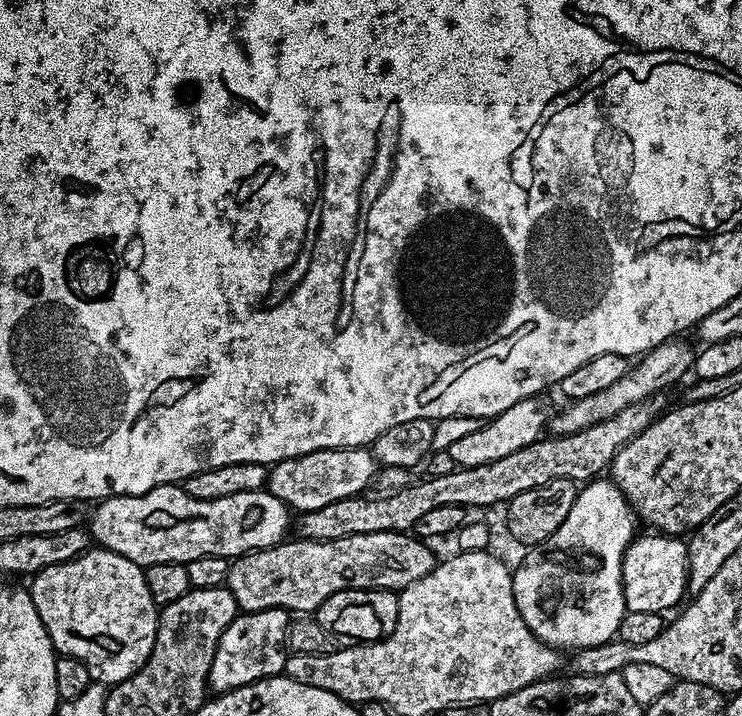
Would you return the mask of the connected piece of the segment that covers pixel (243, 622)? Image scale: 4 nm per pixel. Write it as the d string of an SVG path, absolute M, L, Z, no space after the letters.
M271 608L257 612L240 612L226 626L222 638L218 638L218 650L214 650L214 662L210 662L208 686L213 693L232 692L256 680L278 676L288 661L288 626L290 613L287 608Z

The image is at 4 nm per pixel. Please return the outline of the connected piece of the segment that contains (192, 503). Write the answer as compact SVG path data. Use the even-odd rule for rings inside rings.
M174 483L163 484L141 496L107 496L91 509L90 531L99 547L122 554L122 558L130 558L130 562L135 564L147 566L158 562L178 562L188 565L194 558L203 556L235 558L245 556L247 552L257 552L259 548L273 548L289 535L288 516L290 509L266 490L203 500L194 498L179 483Z

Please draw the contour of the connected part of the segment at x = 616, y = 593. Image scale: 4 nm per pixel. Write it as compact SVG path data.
M597 478L587 481L577 491L574 506L566 514L566 522L540 544L531 545L524 561L512 572L512 593L522 614L522 622L530 626L537 640L557 650L589 648L606 643L620 631L620 623L626 611L624 607L624 579L622 562L624 552L637 535L638 517L618 485L611 479Z

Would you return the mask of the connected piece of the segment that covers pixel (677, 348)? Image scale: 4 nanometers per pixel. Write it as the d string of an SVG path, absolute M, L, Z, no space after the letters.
M673 338L657 348L651 348L629 367L628 373L612 386L590 394L588 398L565 403L564 409L557 411L550 421L550 432L554 436L569 436L578 430L586 430L586 426L594 426L594 422L602 422L618 414L618 410L626 410L626 406L634 406L634 402L642 402L642 398L653 396L655 392L668 390L675 380L683 378L694 368L694 348L684 338Z

